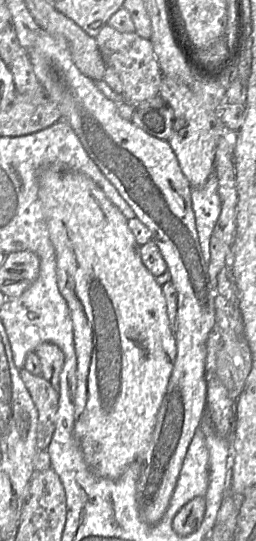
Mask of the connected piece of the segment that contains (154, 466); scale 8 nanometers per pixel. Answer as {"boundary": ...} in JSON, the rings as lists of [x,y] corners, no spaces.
{"boundary":[[[40,28],[35,44],[28,50],[28,56],[46,97],[57,104],[62,114],[61,120],[70,124],[90,158],[130,205],[136,217],[150,229],[152,239],[166,261],[171,281],[177,292],[176,332],[174,335],[177,348],[176,359],[157,412],[151,440],[146,450],[135,460],[139,462],[139,476],[136,482],[138,509],[143,520],[154,525],[161,520],[168,508],[188,446],[206,412],[206,344],[209,333],[215,325],[214,300],[218,293],[211,284],[199,242],[191,200],[192,187],[183,174],[169,142],[148,134],[131,120],[122,118],[118,112],[117,104],[108,99],[96,87],[95,82],[82,74],[76,67],[64,42],[59,42],[54,36]]]}

